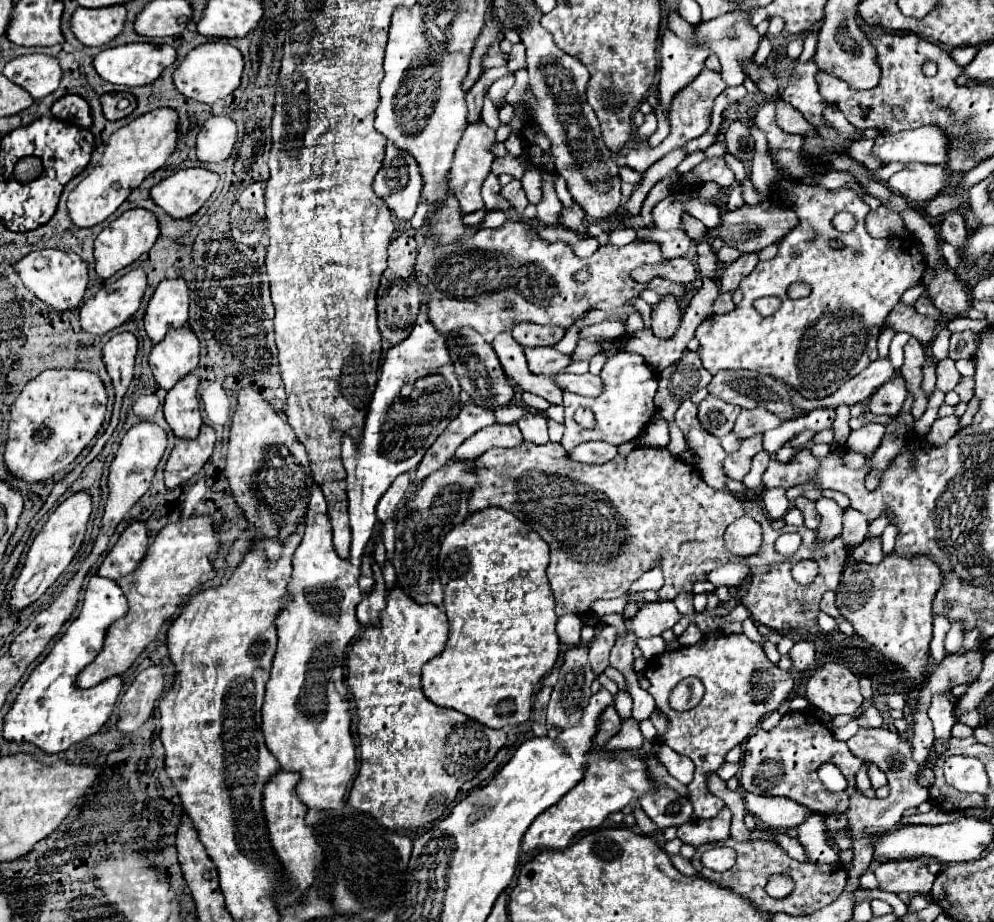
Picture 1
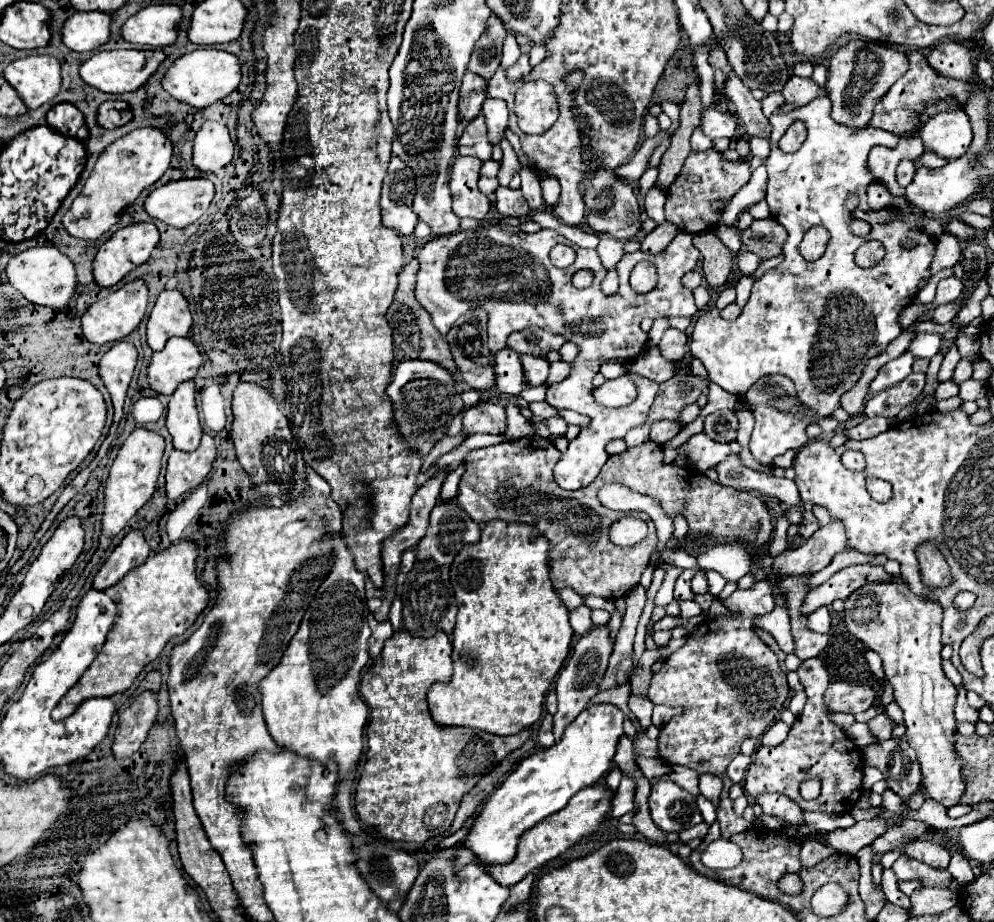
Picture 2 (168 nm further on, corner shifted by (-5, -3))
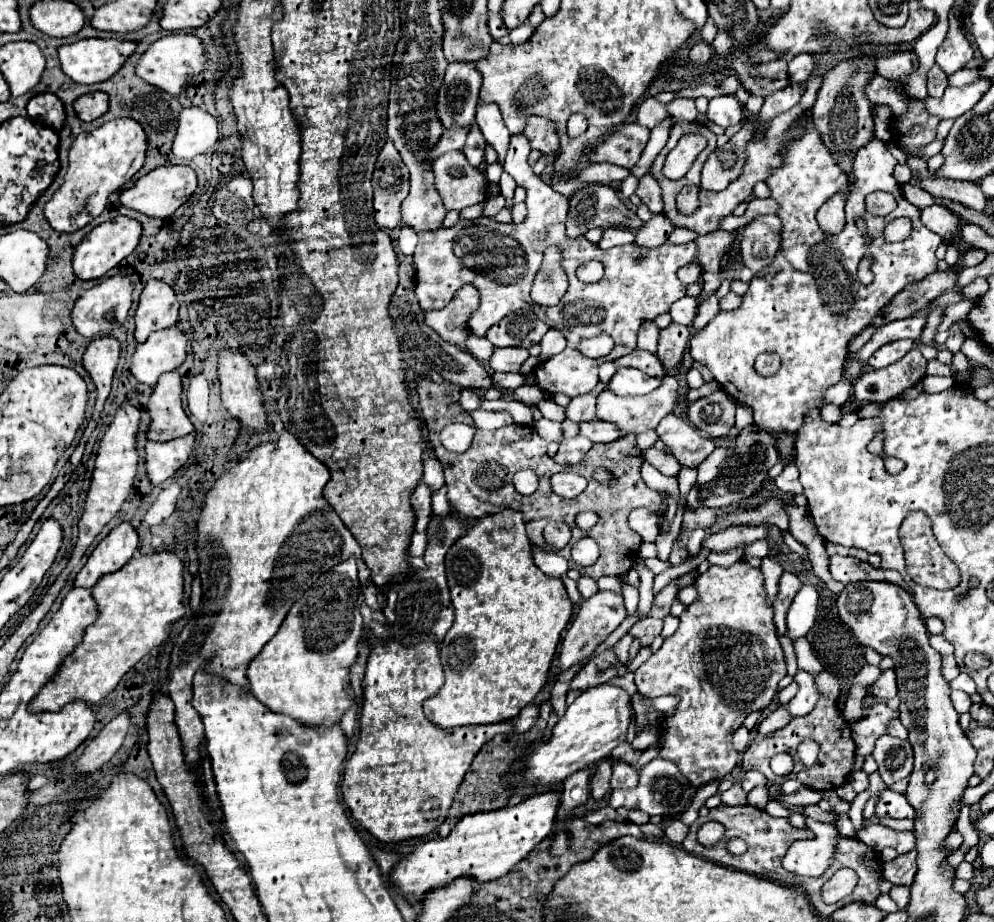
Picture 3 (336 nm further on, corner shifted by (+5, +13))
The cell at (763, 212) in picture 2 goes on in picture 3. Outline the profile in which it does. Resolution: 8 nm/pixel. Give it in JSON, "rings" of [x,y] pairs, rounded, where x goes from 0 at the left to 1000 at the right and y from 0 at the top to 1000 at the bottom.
{"rings":[[[758,215],[752,219],[752,230],[745,234],[745,236],[739,236],[739,245],[733,245],[729,249],[739,249],[739,247],[745,247],[749,241],[762,236],[762,234],[768,234],[768,232],[778,232],[782,228],[782,219],[776,217],[776,215]]]}

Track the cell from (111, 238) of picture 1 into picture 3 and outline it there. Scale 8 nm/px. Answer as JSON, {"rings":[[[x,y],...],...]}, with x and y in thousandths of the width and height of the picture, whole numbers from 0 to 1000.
{"rings":[[[116,234],[114,239],[108,239],[100,245],[96,245],[86,258],[84,262],[75,269],[73,275],[73,293],[75,299],[81,304],[92,304],[92,302],[102,302],[106,299],[112,291],[116,291],[124,280],[128,280],[140,265],[142,258],[142,243],[130,234]]]}

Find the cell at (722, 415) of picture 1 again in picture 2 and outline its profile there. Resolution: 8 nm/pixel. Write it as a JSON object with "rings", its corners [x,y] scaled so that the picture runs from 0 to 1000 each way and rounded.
{"rings":[[[723,445],[709,453],[709,466],[719,479],[737,479],[741,475],[741,453],[735,445]]]}

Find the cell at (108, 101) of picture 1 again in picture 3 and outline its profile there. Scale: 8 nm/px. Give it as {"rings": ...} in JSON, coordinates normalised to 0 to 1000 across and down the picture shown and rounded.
{"rings":[[[90,100],[75,108],[75,121],[81,130],[92,132],[110,119],[110,104],[106,100]]]}

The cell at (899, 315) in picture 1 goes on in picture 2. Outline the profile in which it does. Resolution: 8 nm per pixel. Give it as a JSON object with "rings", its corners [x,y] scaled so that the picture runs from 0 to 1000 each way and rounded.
{"rings":[[[965,325],[965,328],[959,328],[959,330],[951,330],[951,332],[945,332],[941,338],[939,338],[939,349],[943,349],[943,351],[953,351],[953,349],[957,349],[961,343],[963,343],[963,338],[969,334],[969,328]]]}

